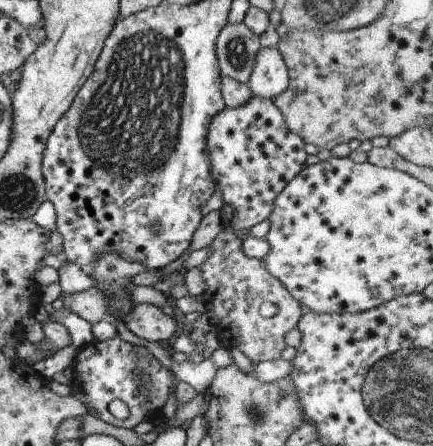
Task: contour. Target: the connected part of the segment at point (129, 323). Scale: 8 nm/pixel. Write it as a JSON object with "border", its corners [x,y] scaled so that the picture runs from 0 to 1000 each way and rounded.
{"border":[[[314,679],[286,709],[286,731],[319,758],[351,767],[383,762],[406,740],[411,706],[383,706],[370,691],[342,679]]]}

